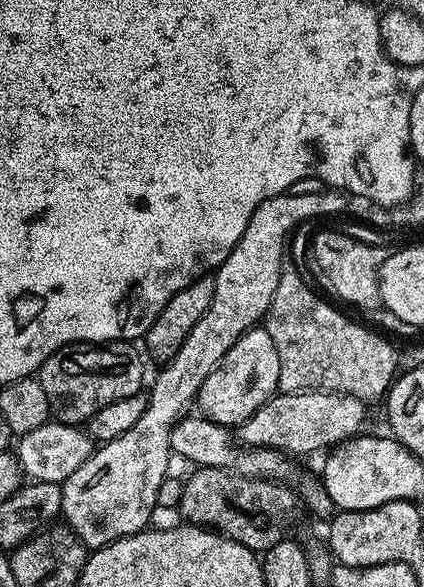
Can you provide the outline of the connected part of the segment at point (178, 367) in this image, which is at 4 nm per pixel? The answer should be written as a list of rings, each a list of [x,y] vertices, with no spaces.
[[[324,189],[319,193],[303,196],[291,196],[286,193],[263,201],[263,205],[259,205],[259,209],[251,213],[251,221],[247,229],[243,229],[243,237],[239,237],[229,256],[222,261],[220,267],[216,268],[215,297],[207,313],[203,313],[195,329],[187,333],[187,341],[179,345],[179,353],[175,353],[175,357],[168,360],[162,366],[165,368],[154,377],[153,391],[148,392],[149,400],[147,409],[143,409],[143,417],[139,417],[139,421],[135,421],[135,425],[131,425],[127,433],[115,437],[115,441],[100,444],[89,459],[83,461],[83,465],[79,465],[79,469],[75,469],[75,473],[71,473],[71,477],[67,477],[61,484],[61,515],[64,522],[85,542],[86,548],[105,547],[117,539],[134,535],[150,526],[149,518],[152,517],[153,511],[158,510],[159,485],[163,485],[163,481],[170,474],[169,434],[171,429],[178,421],[190,414],[191,408],[196,404],[197,394],[203,381],[211,377],[213,370],[223,361],[227,349],[231,349],[231,345],[235,345],[235,341],[239,341],[243,333],[258,326],[269,314],[275,289],[279,289],[281,269],[287,263],[285,238],[288,237],[289,230],[296,223],[301,223],[304,219],[313,219],[316,215],[339,214],[345,207],[345,199],[346,196],[336,189]]]

